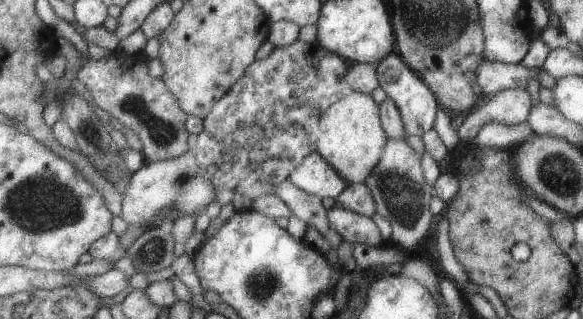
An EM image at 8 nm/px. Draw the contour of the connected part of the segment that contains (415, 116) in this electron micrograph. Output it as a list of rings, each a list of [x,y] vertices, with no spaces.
[[[395,50],[389,51],[385,58],[382,58],[374,65],[378,86],[381,87],[385,94],[393,100],[398,108],[403,126],[406,130],[406,136],[420,136],[432,128],[432,124],[438,109],[438,102],[435,95],[429,90],[429,87],[411,71],[404,60]]]

